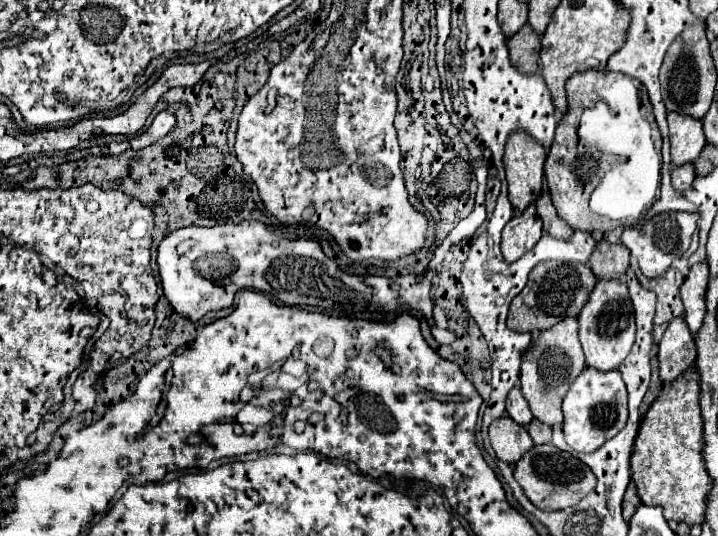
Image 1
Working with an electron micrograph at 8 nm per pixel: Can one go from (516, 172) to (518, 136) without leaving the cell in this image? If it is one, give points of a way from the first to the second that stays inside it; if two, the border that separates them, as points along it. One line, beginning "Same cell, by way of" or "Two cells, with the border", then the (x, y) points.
Same cell, by way of (511, 163)

